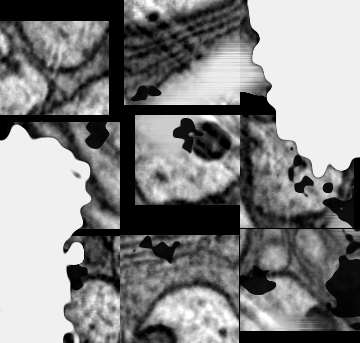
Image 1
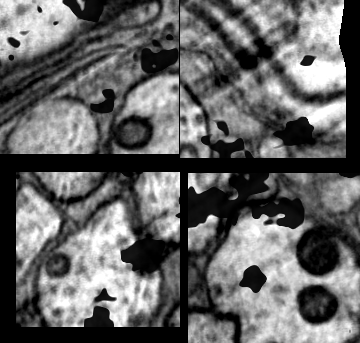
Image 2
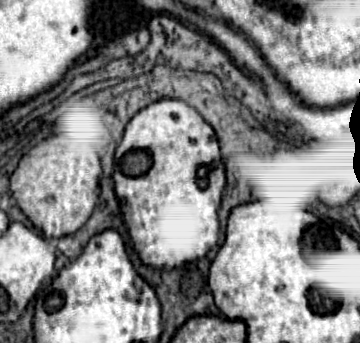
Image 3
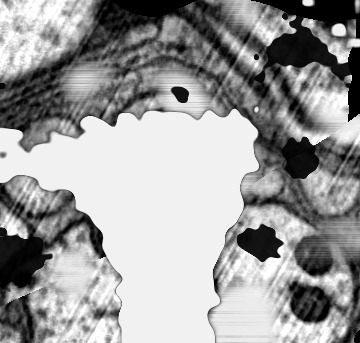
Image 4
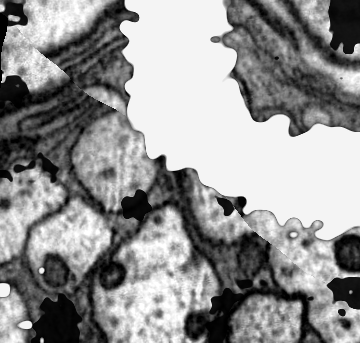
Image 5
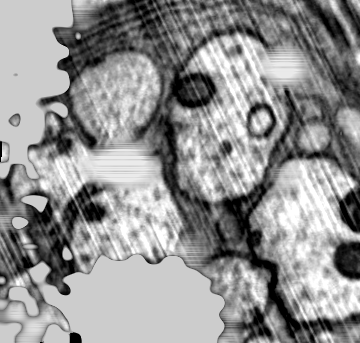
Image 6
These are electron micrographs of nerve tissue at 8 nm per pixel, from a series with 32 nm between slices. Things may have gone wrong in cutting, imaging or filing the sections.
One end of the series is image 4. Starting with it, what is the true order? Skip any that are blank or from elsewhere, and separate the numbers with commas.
4, 6, 1, 2, 3, 5

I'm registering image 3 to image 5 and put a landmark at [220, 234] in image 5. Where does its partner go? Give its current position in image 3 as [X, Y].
[161, 258]

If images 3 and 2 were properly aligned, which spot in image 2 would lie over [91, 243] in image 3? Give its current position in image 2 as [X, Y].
[100, 210]

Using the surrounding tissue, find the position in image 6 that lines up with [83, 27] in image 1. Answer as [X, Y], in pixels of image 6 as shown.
[134, 105]

